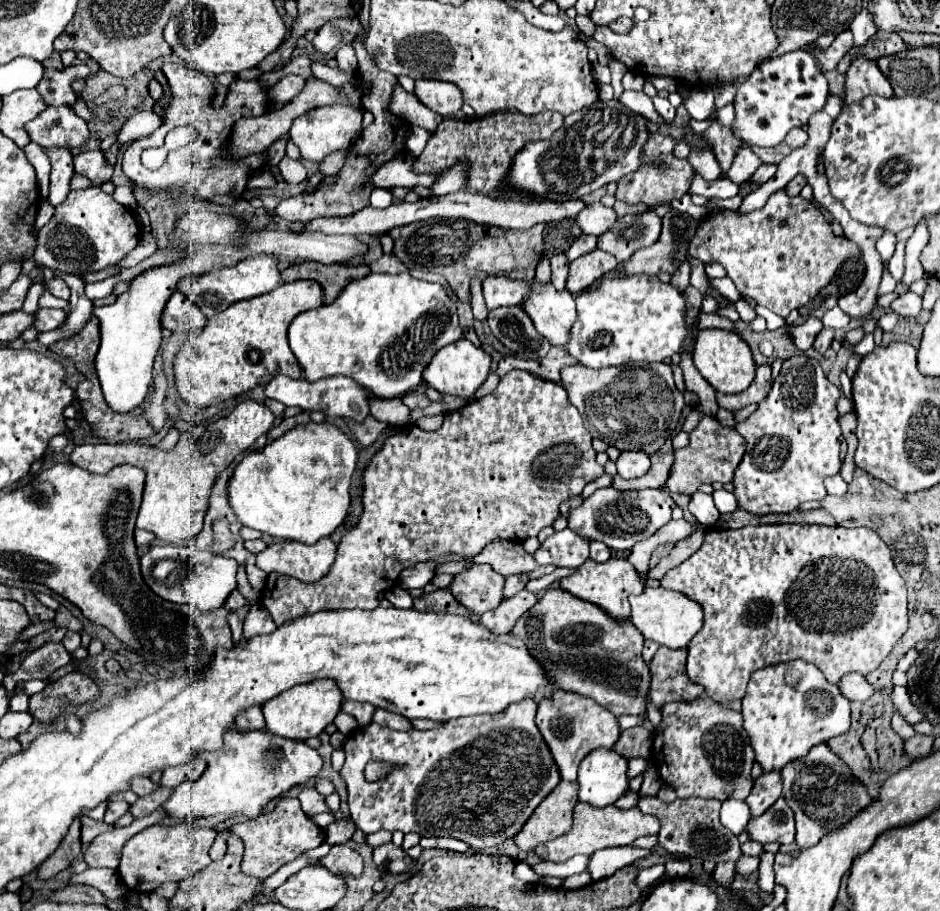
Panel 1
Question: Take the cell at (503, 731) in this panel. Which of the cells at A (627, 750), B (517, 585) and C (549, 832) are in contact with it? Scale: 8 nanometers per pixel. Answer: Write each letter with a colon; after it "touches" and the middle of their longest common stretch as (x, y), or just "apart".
A: apart
B: apart
C: touches (536, 807)

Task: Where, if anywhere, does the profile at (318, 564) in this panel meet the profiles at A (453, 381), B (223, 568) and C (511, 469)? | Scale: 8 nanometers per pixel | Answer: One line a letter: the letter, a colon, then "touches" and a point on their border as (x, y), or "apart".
A: apart
B: apart
C: touches (307, 581)

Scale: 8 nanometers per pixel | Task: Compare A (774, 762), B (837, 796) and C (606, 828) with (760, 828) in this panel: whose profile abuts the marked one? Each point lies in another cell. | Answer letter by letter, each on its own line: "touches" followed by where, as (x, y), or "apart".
A: apart
B: touches (793, 816)
C: apart

